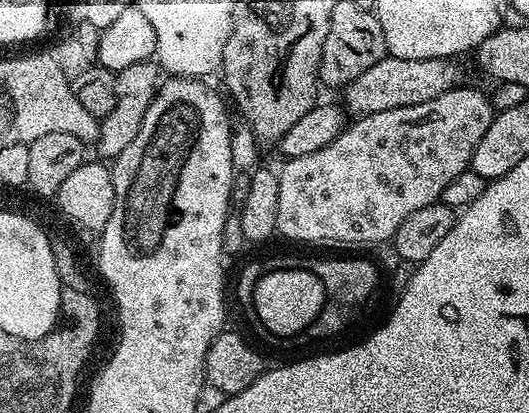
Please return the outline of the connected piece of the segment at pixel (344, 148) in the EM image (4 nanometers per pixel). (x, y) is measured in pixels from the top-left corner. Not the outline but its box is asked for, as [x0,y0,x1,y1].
[277,89,493,242]

